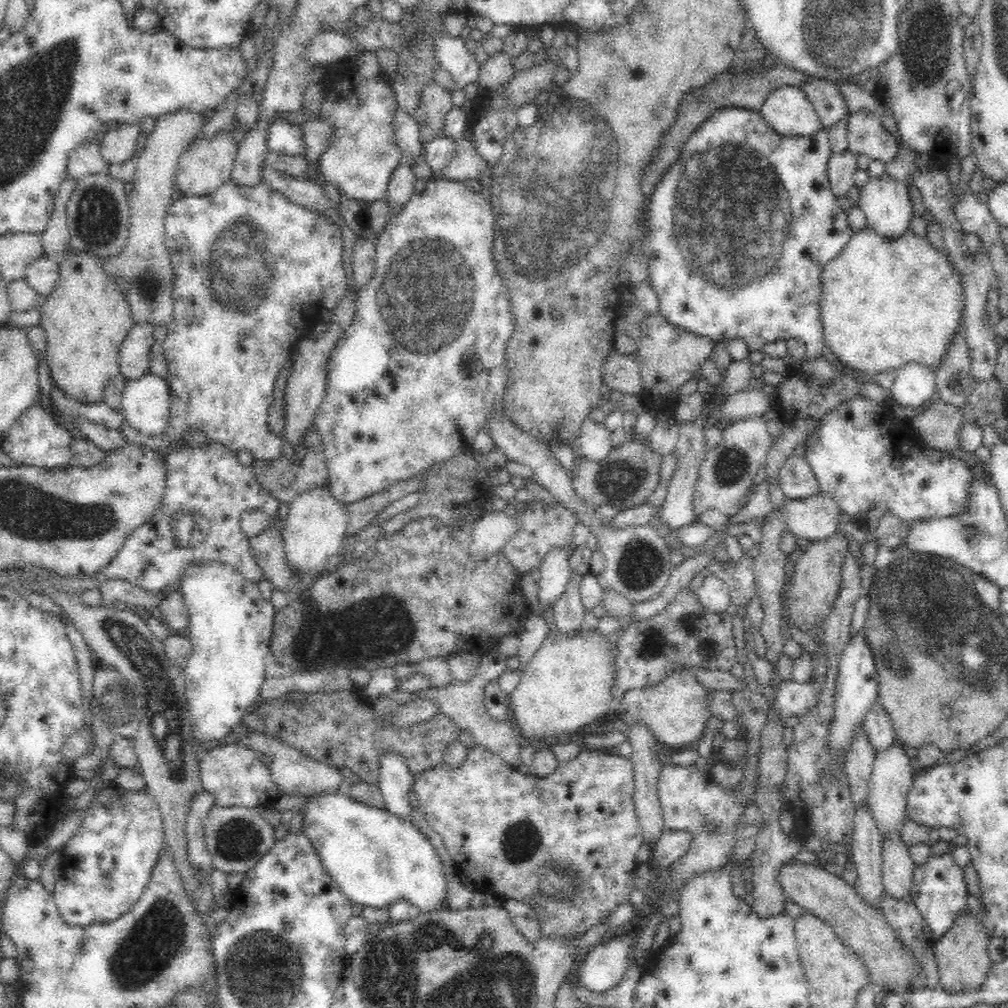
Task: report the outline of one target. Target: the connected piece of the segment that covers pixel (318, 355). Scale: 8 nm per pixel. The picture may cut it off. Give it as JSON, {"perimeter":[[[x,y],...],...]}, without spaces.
{"perimeter":[[[346,292],[330,310],[332,316],[322,332],[322,336],[310,340],[310,338],[300,338],[296,344],[296,356],[294,362],[290,364],[292,368],[292,376],[286,380],[286,392],[284,392],[284,418],[286,418],[286,428],[284,428],[284,438],[288,440],[290,448],[298,448],[304,438],[306,428],[312,428],[312,420],[316,416],[316,408],[320,406],[322,398],[326,396],[326,364],[330,362],[330,350],[336,346],[336,342],[340,340],[340,336],[344,336],[346,328],[352,324],[354,316],[356,316],[356,304],[358,304],[358,294],[356,292]]]}

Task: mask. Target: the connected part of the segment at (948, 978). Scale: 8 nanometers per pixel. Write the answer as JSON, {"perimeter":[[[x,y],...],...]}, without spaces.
{"perimeter":[[[972,910],[960,912],[960,920],[954,920],[954,928],[946,932],[942,938],[936,938],[936,962],[938,962],[938,974],[940,974],[940,986],[954,994],[960,990],[976,990],[988,976],[990,970],[990,954],[988,954],[988,944],[990,944],[990,934],[984,928],[984,922],[980,916],[976,916]]]}

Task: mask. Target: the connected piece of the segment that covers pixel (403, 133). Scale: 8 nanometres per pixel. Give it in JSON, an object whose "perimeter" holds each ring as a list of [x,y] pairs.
{"perimeter":[[[398,106],[396,118],[394,118],[394,138],[396,138],[396,144],[402,148],[402,158],[406,164],[416,166],[418,162],[424,160],[426,142],[422,142],[420,126],[416,124],[414,116],[404,114],[400,110],[400,106]]]}

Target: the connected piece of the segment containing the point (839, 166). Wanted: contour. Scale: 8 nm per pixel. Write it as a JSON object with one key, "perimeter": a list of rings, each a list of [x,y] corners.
{"perimeter":[[[846,150],[842,154],[832,154],[828,160],[828,180],[832,194],[836,198],[844,198],[854,186],[854,172],[858,170],[856,166],[856,154]]]}

